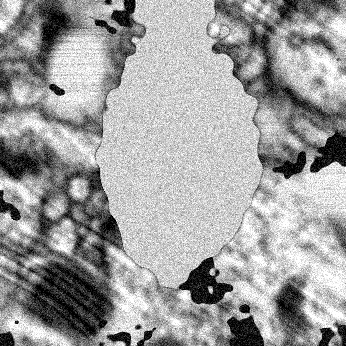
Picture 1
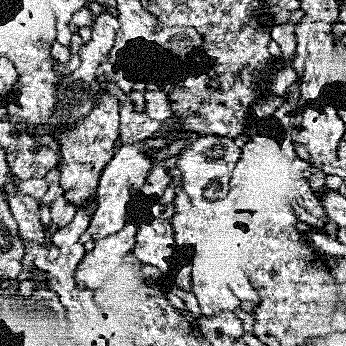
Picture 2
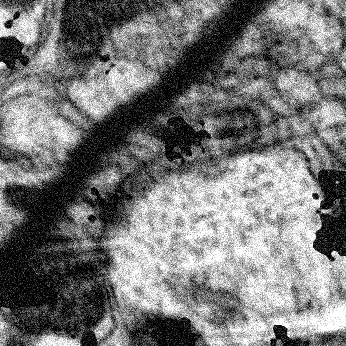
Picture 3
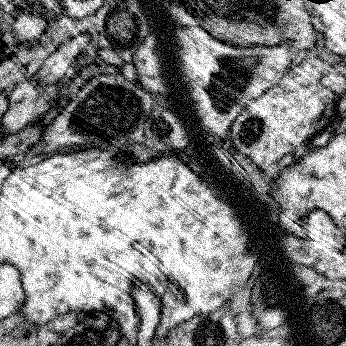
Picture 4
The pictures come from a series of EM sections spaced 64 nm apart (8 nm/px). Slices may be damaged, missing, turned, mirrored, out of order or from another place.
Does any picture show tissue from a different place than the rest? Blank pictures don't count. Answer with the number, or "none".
2

